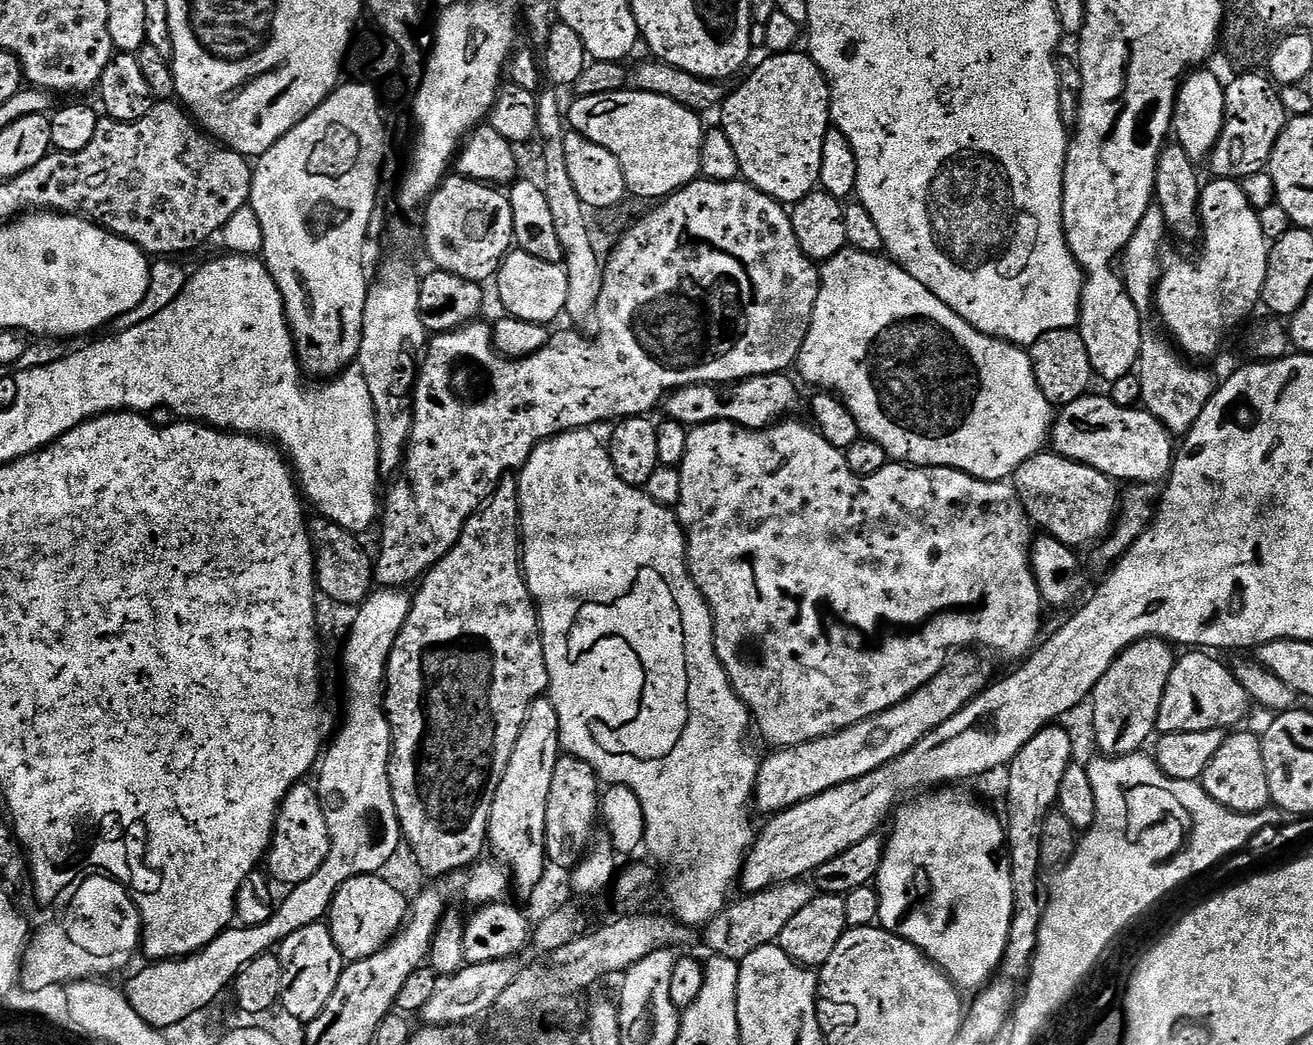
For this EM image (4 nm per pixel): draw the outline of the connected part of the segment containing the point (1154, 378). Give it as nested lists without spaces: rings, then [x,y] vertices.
[[[1150,330],[1144,332],[1138,358],[1141,403],[1145,411],[1154,414],[1172,435],[1183,436],[1192,428],[1215,392],[1216,382],[1206,371],[1190,365],[1193,363],[1186,361],[1167,339],[1164,340]]]

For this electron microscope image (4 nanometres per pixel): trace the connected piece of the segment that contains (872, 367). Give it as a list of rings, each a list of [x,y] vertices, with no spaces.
[[[848,246],[837,256],[831,256],[823,261],[820,268],[818,298],[814,302],[810,330],[802,342],[799,368],[805,382],[813,384],[813,389],[835,392],[843,400],[850,414],[854,414],[854,422],[858,422],[860,434],[878,442],[878,446],[886,450],[888,459],[892,462],[911,464],[918,468],[957,468],[958,471],[979,480],[1007,481],[1015,477],[1022,462],[1038,454],[1050,440],[1054,406],[1046,400],[1039,389],[1029,353],[1021,345],[1009,344],[1007,340],[999,340],[997,336],[982,334],[982,330],[970,326],[966,318],[954,314],[954,310],[950,310],[950,306],[942,302],[942,298],[930,294],[930,290],[926,290],[926,286],[918,282],[918,278],[914,278],[899,264],[880,254],[860,252],[859,249]]]

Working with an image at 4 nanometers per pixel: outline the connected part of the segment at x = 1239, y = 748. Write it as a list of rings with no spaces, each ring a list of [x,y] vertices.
[[[1236,730],[1225,739],[1224,745],[1206,766],[1202,783],[1206,794],[1231,812],[1261,812],[1269,807],[1272,795],[1270,782],[1266,782],[1266,762],[1262,758],[1261,737],[1252,732]]]

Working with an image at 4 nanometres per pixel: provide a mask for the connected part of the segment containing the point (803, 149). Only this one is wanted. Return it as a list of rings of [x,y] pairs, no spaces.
[[[803,51],[778,52],[767,58],[769,60],[762,61],[756,69],[753,67],[739,81],[740,88],[727,93],[722,105],[722,127],[726,138],[730,138],[730,146],[734,146],[734,154],[738,154],[740,176],[758,191],[779,200],[785,206],[791,206],[817,191],[820,183],[823,140],[832,119],[832,92],[822,69]]]

